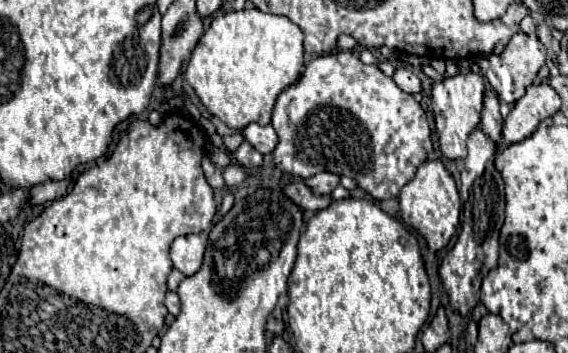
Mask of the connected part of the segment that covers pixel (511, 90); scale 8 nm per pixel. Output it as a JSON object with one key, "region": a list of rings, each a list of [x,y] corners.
{"region":[[[518,32],[508,42],[506,50],[500,56],[490,56],[478,62],[480,73],[487,79],[493,89],[497,92],[500,100],[508,104],[516,103],[524,94],[526,88],[534,82],[538,70],[546,62],[546,48],[536,36],[528,36],[524,32]]]}

